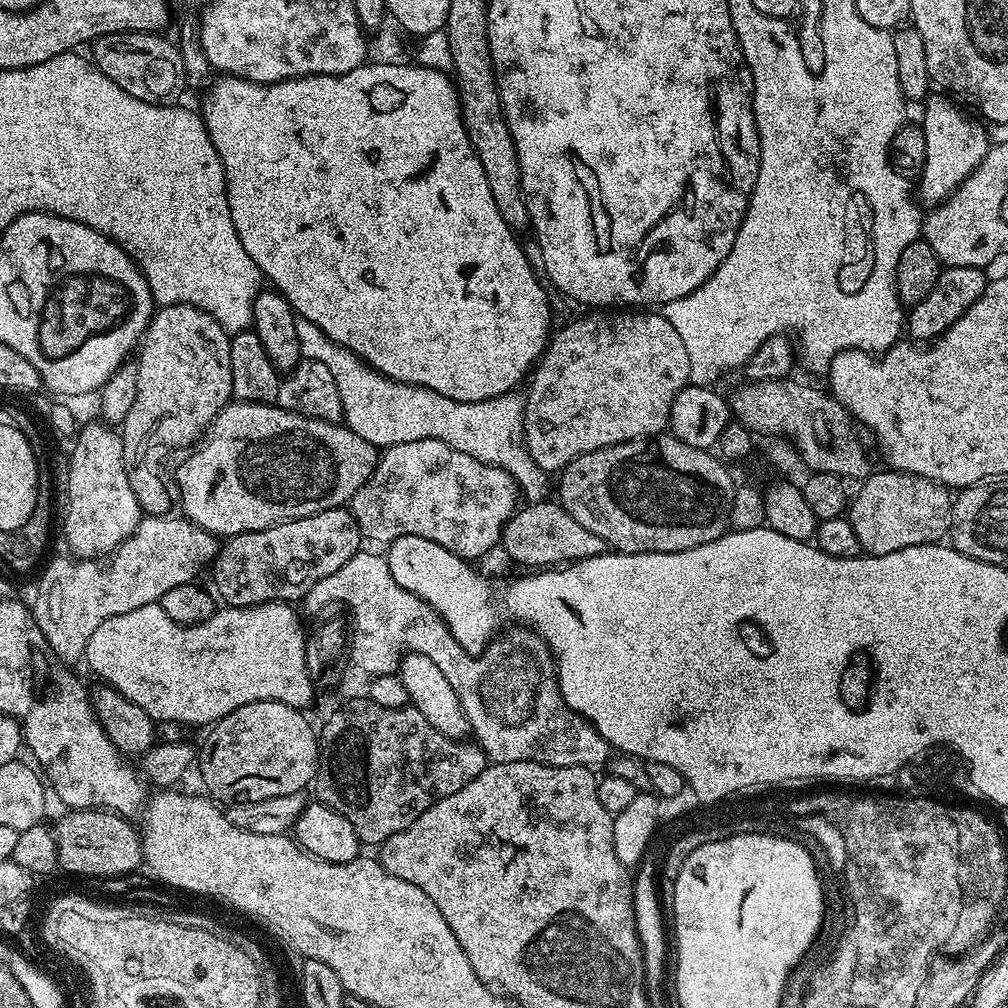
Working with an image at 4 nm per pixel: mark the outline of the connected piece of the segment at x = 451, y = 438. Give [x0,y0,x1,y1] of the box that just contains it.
[296,318,549,501]

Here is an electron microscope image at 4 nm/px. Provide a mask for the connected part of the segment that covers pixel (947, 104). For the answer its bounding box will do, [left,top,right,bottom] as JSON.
[918,95,990,206]

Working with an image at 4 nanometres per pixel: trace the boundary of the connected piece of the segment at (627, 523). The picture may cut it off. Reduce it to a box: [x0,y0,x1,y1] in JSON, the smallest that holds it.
[558,434,738,554]

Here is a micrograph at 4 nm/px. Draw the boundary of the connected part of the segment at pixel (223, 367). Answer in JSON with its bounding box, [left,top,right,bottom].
[122,304,233,516]

